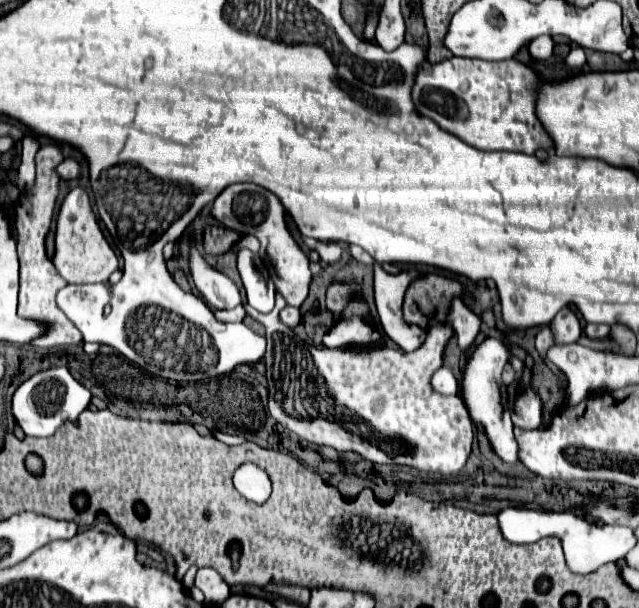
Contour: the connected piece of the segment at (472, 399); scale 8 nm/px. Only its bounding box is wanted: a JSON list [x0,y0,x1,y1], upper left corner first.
[460,338,520,465]

